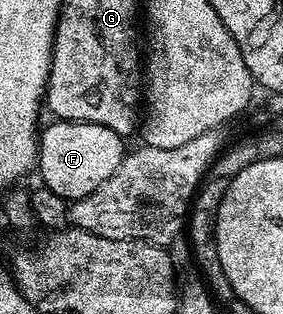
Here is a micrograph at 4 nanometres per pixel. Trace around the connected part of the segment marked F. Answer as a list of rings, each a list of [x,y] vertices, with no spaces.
[[[50,121],[50,126],[40,131],[37,147],[36,169],[41,170],[44,189],[55,192],[55,196],[66,200],[83,198],[96,189],[119,168],[127,155],[122,135],[103,128],[103,124],[90,122]]]

